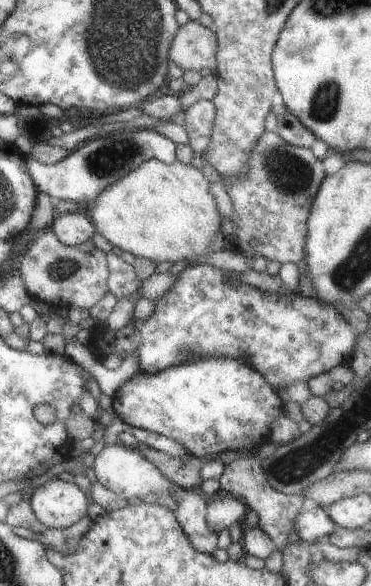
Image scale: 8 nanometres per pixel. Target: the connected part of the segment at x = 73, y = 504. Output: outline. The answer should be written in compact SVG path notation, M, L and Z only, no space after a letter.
M53 479L47 485L38 488L29 498L29 504L37 520L47 529L66 529L87 517L87 506L92 501L89 493L81 490L75 483Z

